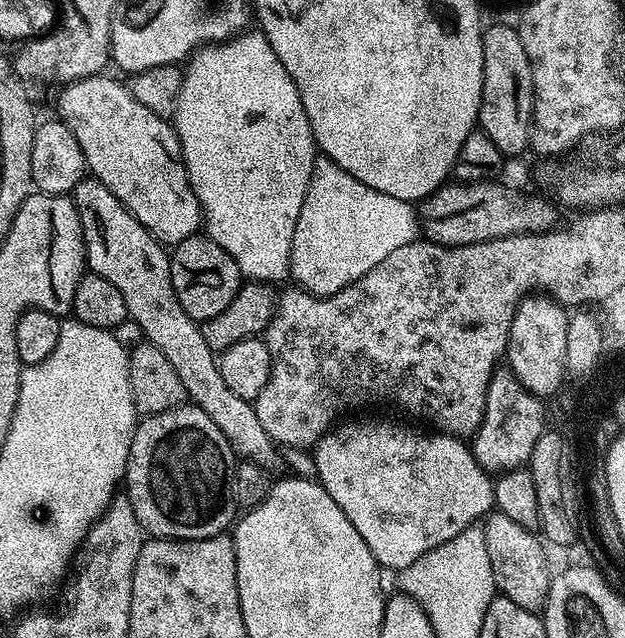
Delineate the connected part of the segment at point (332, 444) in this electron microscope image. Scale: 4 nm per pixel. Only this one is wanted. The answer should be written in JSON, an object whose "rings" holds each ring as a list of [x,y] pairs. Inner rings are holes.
{"rings":[[[363,420],[360,424],[341,424],[332,427],[331,431],[324,434],[319,443],[314,445],[313,455],[317,466],[317,479],[329,494],[329,498],[333,498],[333,502],[337,502],[337,506],[341,506],[341,510],[345,510],[345,518],[349,518],[349,522],[353,522],[353,530],[357,530],[357,534],[361,534],[361,538],[365,538],[365,546],[369,546],[380,569],[402,570],[413,566],[413,562],[417,562],[417,558],[421,558],[437,546],[457,538],[457,534],[461,534],[465,529],[478,525],[495,508],[495,485],[492,477],[475,461],[474,451],[468,445],[466,448],[463,445],[466,443],[460,437],[449,436],[446,432],[438,430],[418,432],[415,428],[406,428],[403,424],[390,424],[387,420]]]}

